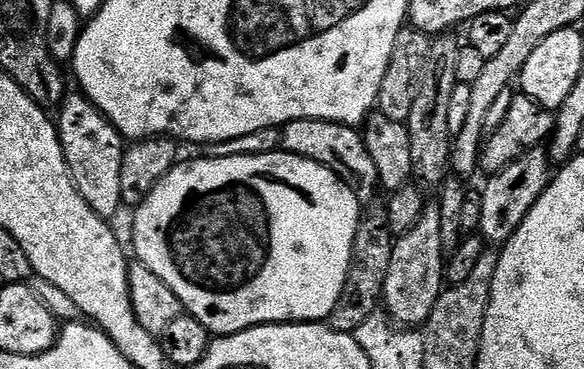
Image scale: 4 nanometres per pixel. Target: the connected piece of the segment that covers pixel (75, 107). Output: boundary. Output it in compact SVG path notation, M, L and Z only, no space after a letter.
M83 94L75 95L65 95L58 109L60 145L68 163L68 173L86 206L90 206L94 214L111 221L112 215L122 208L122 158L126 140L94 106L94 102L90 102Z

